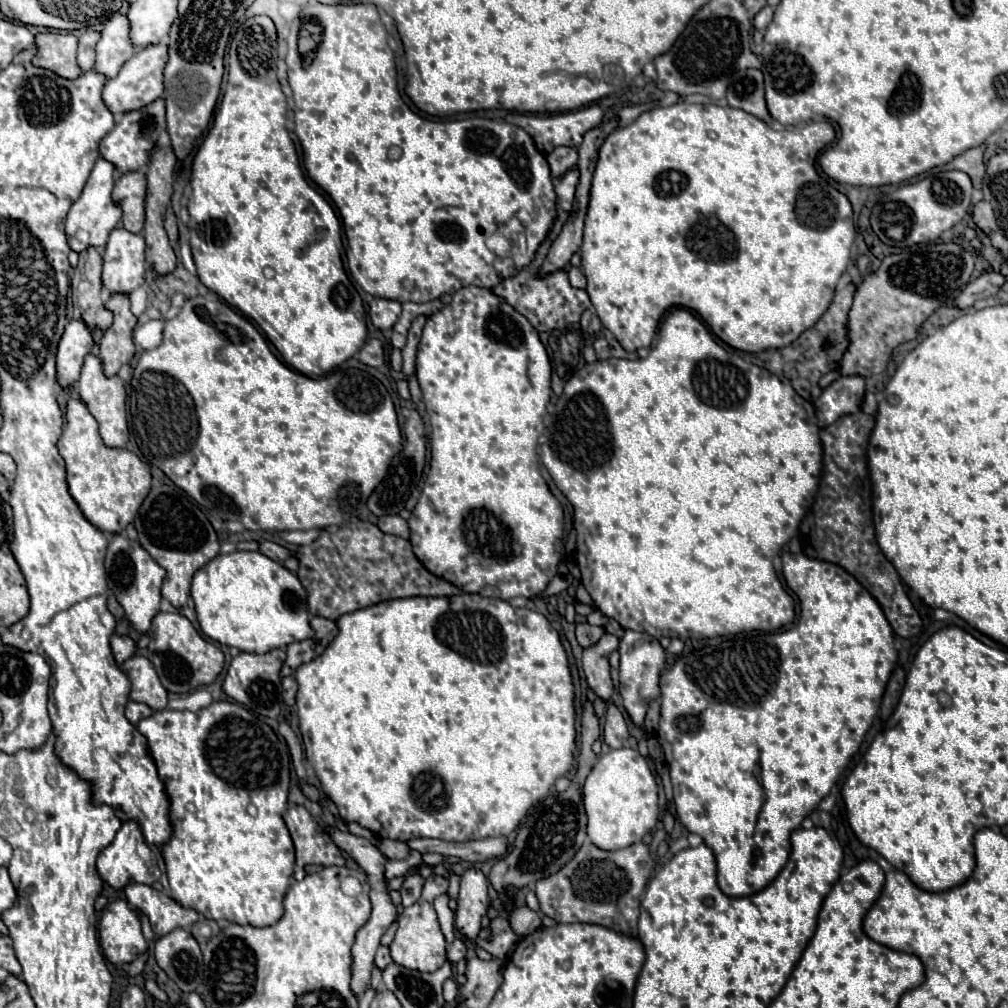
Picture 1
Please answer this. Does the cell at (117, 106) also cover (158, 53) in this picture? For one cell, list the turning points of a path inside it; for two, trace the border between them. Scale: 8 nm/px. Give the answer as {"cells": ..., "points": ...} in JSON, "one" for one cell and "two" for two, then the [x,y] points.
{"cells":"one","points":[[113,98],[117,85],[145,69]]}

